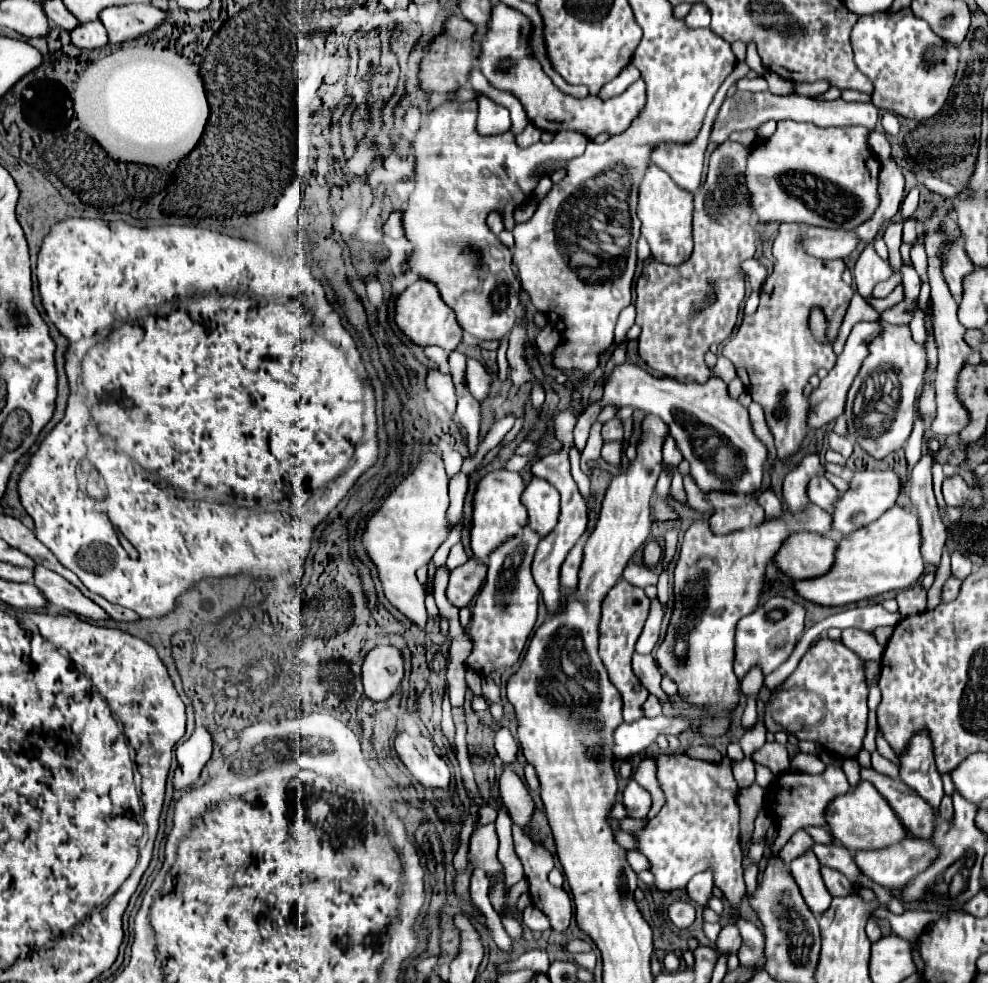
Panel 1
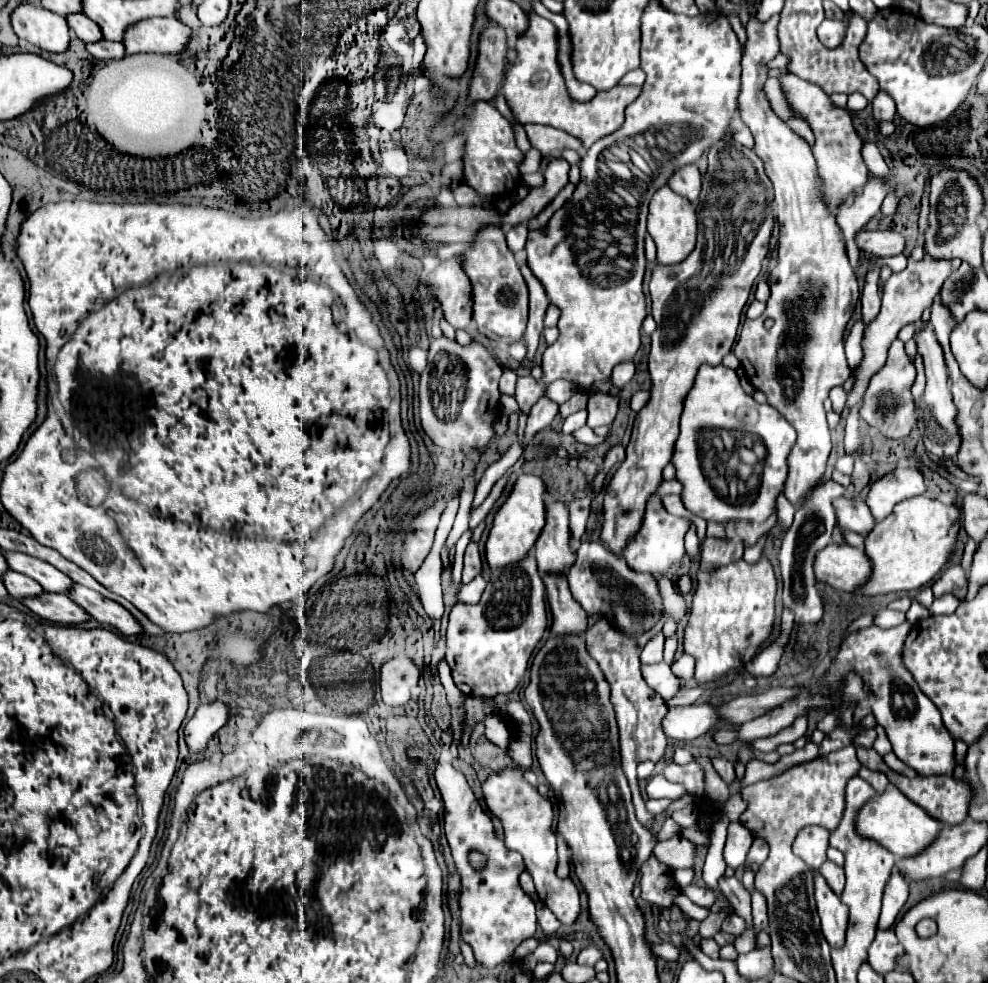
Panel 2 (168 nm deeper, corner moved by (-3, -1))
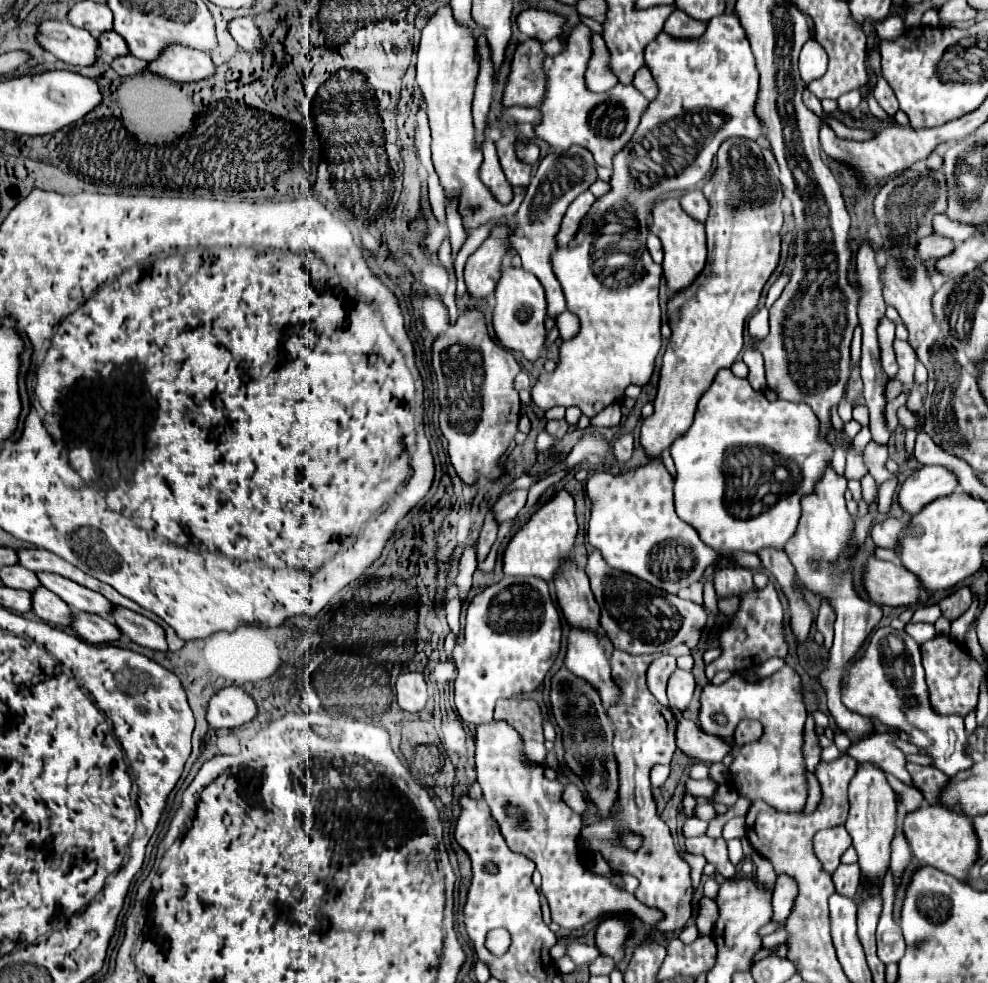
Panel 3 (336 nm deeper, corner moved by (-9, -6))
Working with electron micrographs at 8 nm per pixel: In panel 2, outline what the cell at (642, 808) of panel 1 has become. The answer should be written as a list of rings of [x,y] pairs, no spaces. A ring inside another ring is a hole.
[[[658,773],[646,785],[646,793],[648,793],[650,799],[664,799],[664,797],[678,799],[678,797],[682,797],[686,793],[686,787],[680,785],[680,783],[672,783],[662,773]]]

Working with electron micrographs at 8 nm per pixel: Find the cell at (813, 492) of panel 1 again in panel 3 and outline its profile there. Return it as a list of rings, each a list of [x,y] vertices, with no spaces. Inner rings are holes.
[[[886,518],[886,522],[876,522],[872,526],[872,540],[880,548],[896,548],[896,542],[902,534],[902,524],[896,518]]]

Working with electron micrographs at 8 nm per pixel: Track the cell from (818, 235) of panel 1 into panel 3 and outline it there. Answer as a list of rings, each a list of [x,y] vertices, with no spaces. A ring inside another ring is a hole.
[[[924,236],[920,238],[920,242],[916,242],[916,254],[922,260],[938,260],[946,254],[950,254],[954,250],[954,242],[942,236]]]

